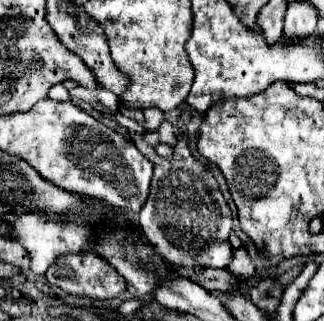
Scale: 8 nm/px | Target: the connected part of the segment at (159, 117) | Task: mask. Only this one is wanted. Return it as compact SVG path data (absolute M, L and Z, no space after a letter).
M158 108L144 110L144 116L146 116L146 128L150 128L150 130L156 130L164 122L164 114L158 112Z

